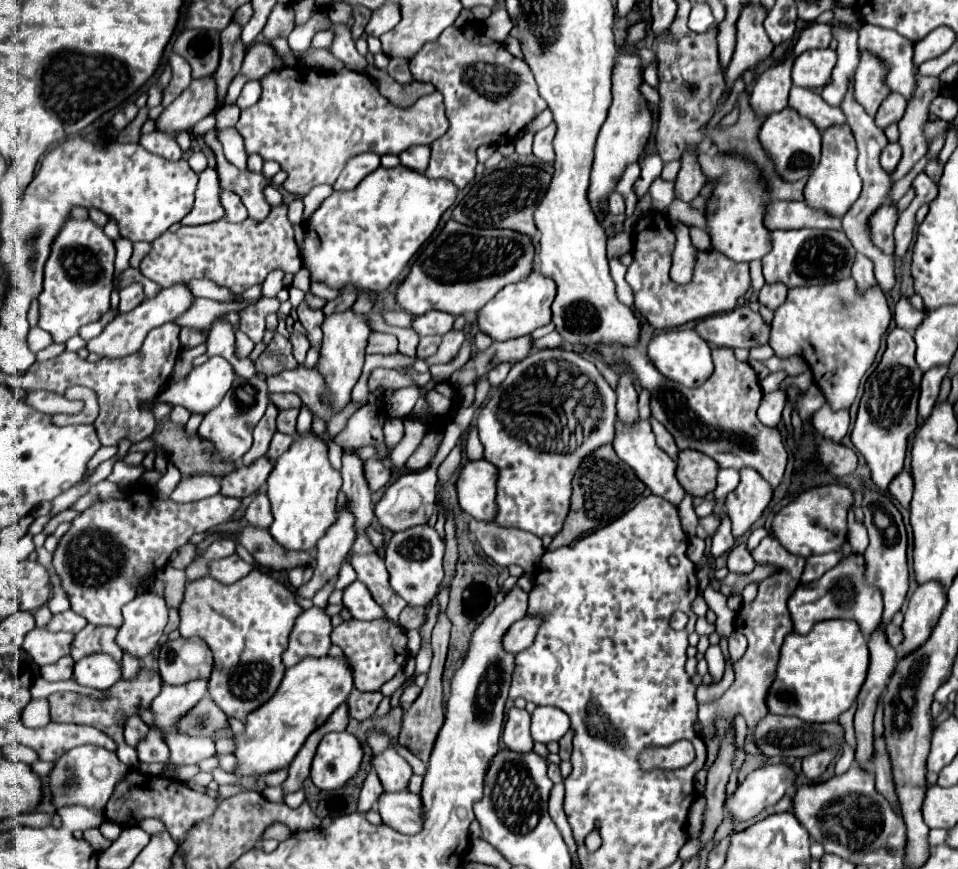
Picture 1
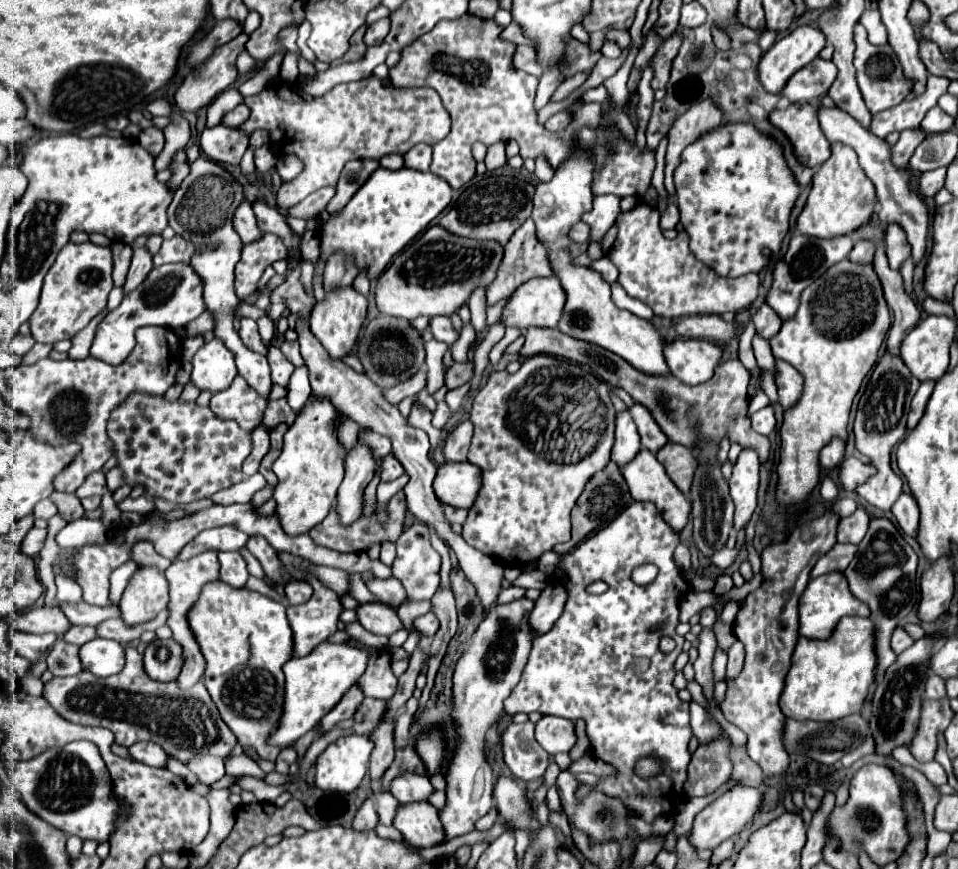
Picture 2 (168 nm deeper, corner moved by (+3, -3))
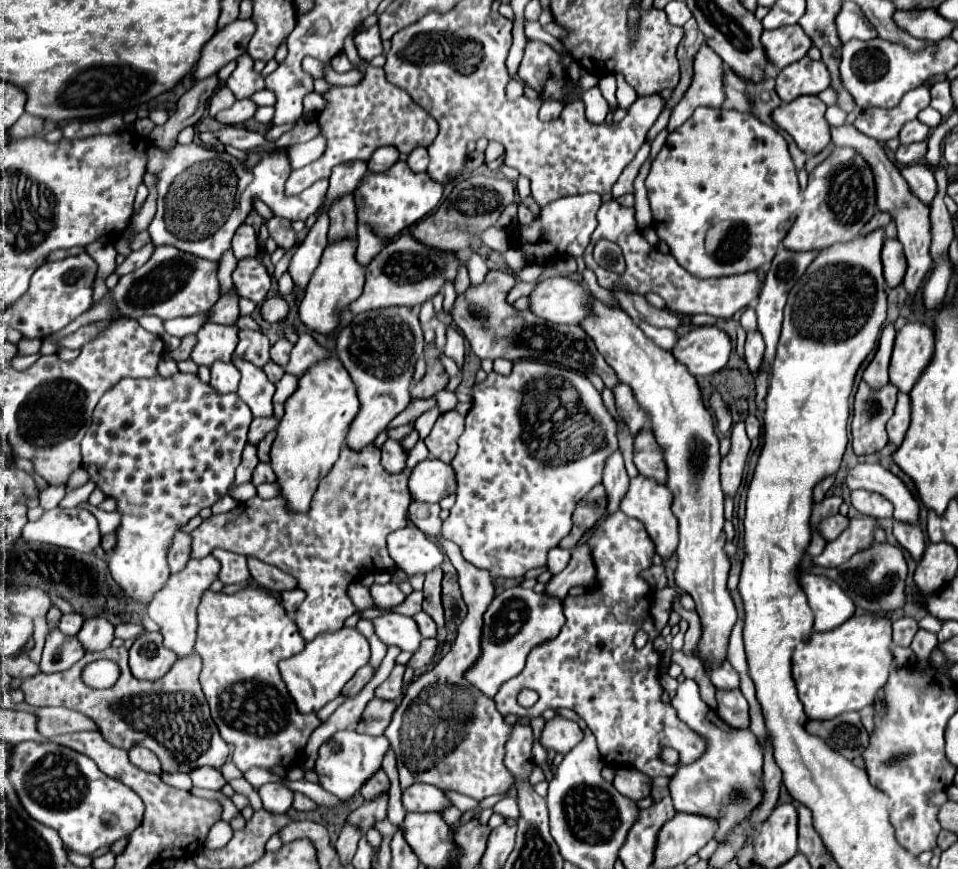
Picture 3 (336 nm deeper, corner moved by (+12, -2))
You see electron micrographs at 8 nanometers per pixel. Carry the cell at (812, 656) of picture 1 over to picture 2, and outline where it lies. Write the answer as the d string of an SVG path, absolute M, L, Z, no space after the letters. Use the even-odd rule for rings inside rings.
M843 617L831 639L799 637L793 659L791 659L791 669L785 679L781 709L787 717L811 719L811 721L837 721L851 713L861 713L865 707L865 699L869 695L869 687L875 683L875 667L877 667L875 627L871 619Z

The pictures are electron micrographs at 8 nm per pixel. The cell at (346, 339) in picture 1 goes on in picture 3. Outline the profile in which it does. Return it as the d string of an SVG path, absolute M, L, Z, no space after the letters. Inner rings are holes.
M340 240L336 244L328 244L318 270L312 274L304 302L300 304L300 320L318 334L332 334L340 324L340 312L348 308L360 294L364 286L364 268L356 262L356 242Z

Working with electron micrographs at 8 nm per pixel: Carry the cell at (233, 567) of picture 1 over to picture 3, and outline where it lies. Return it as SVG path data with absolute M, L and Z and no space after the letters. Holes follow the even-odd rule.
M214 550L212 556L222 564L220 574L218 574L218 580L222 584L238 584L238 582L244 582L250 578L244 556L232 554L228 550Z

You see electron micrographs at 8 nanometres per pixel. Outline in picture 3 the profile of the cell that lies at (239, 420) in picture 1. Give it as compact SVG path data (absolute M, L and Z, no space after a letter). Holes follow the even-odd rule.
M220 362L216 366L212 366L212 380L210 386L216 394L232 394L238 390L238 382L240 382L240 372L228 362Z

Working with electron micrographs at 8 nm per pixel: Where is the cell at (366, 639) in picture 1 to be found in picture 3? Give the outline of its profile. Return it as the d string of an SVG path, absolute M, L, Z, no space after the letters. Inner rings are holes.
M396 664L394 670L392 670L392 674L376 688L374 696L382 698L382 700L396 700L396 698L400 698L402 696L402 686L404 686L404 682L402 682L404 670L406 670L406 666Z

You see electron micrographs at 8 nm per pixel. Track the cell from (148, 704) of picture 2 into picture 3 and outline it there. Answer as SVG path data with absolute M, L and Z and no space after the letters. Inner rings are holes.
M122 646L108 648L102 656L86 654L80 662L76 662L76 666L64 670L64 674L38 672L22 680L20 688L26 696L26 702L32 706L64 706L92 718L100 726L102 736L116 748L130 750L132 746L146 746L160 758L162 770L174 774L180 768L222 768L228 756L228 744L220 738L220 732L210 718L210 708L198 682L200 668L200 656L192 654L192 658L176 660L172 670L162 680L142 682L132 676L128 668L126 648ZM100 658L112 660L120 666L120 678L106 690L90 688L82 680L82 668Z

